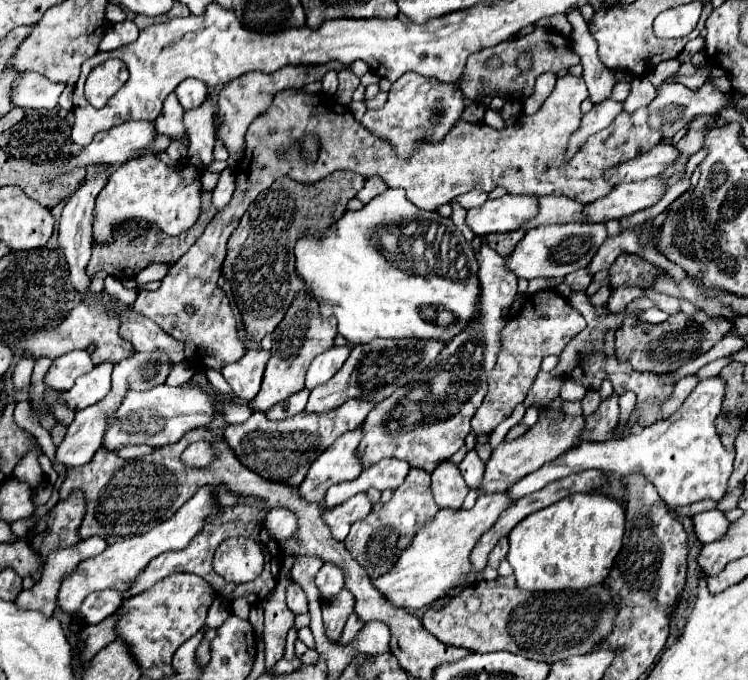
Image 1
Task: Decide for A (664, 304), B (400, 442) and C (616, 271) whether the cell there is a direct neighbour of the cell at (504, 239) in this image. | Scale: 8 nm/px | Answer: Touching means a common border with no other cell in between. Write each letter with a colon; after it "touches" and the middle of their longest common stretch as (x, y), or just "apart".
A: apart
B: touches (494, 249)
C: apart

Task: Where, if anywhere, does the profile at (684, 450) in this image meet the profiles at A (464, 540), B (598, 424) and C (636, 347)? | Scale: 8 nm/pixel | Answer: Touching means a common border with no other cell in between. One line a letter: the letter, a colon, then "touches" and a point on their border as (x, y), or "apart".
A: touches (509, 496)
B: touches (597, 441)
C: apart

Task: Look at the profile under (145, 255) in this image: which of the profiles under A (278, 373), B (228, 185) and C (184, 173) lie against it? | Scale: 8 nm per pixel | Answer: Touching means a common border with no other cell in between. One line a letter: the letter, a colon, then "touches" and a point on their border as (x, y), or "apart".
A: apart
B: touches (212, 202)
C: touches (162, 230)

